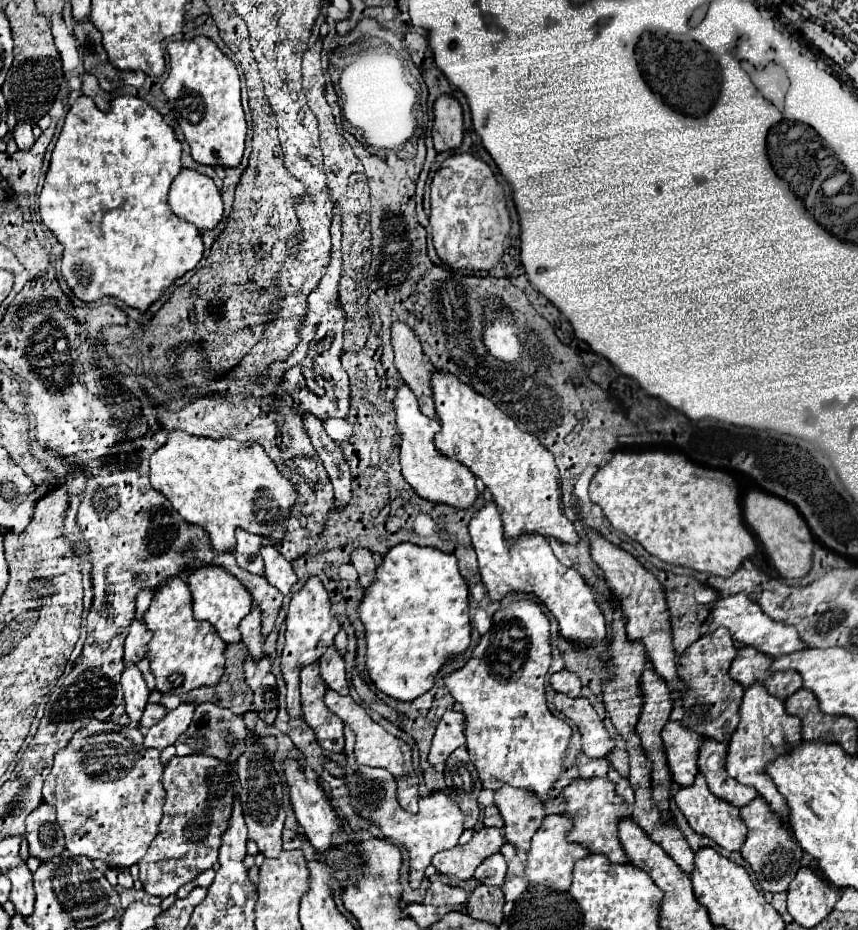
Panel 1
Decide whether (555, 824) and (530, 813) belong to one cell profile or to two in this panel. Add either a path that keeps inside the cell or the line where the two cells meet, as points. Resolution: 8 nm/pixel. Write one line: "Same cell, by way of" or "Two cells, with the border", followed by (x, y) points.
Two cells, with the border (526, 853), (529, 852), (529, 850), (531, 849), (531, 842), (533, 842), (534, 835), (538, 832), (538, 829), (541, 827), (542, 821), (547, 816)

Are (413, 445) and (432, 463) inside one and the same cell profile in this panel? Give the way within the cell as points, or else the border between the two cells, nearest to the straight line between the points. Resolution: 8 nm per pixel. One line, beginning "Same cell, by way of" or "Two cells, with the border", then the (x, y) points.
Same cell, by way of (424, 455)

